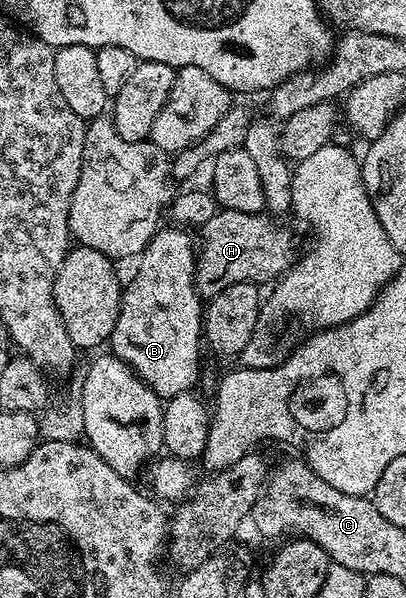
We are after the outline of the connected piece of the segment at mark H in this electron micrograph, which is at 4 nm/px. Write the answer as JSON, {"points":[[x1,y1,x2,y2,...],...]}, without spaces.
{"points":[[228,208,217,210,198,232,195,289,203,298,215,296,225,290,225,286,246,280,266,286,270,280,278,281,297,259,297,248,295,252,295,240,290,230,283,222,263,212,242,212]]}

